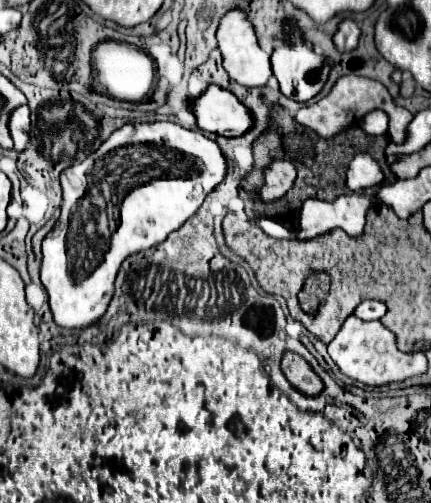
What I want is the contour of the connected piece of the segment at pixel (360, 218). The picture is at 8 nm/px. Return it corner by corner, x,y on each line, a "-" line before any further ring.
359,192
338,196
334,202
310,198
300,210
296,236
300,240
308,240
332,228
342,228
348,236
360,236
364,228
364,216
373,202
372,197

